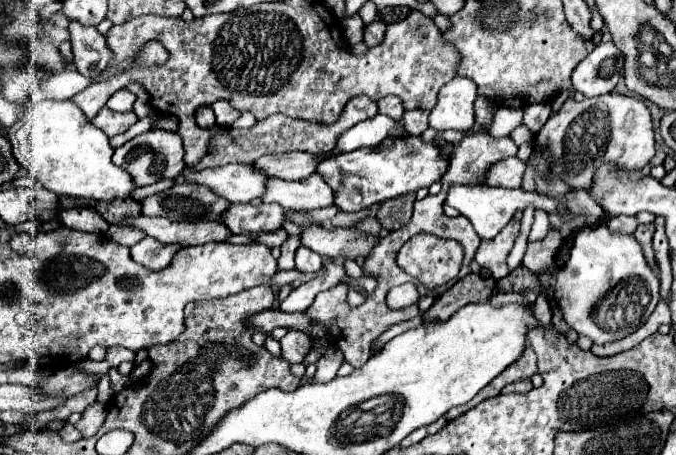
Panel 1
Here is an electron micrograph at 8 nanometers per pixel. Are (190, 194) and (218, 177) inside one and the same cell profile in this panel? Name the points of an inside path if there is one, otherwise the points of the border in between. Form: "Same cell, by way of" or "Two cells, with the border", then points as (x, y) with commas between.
Two cells, with the border (188, 182), (206, 185), (206, 187), (210, 187), (210, 189), (212, 189), (214, 193), (224, 196), (227, 200), (230, 200), (231, 204)

